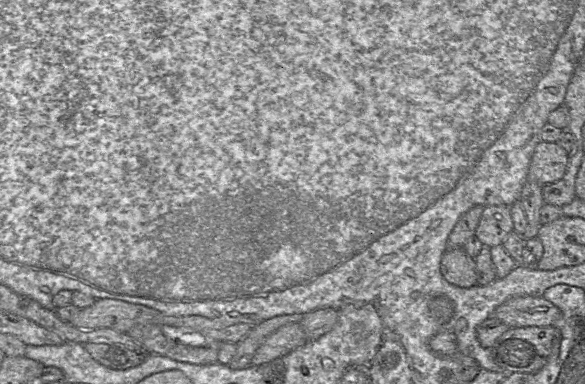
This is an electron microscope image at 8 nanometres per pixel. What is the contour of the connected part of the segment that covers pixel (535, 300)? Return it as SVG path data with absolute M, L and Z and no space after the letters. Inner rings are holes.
M517 296L499 305L489 317L497 318L509 328L545 327L555 325L561 311L542 296Z

